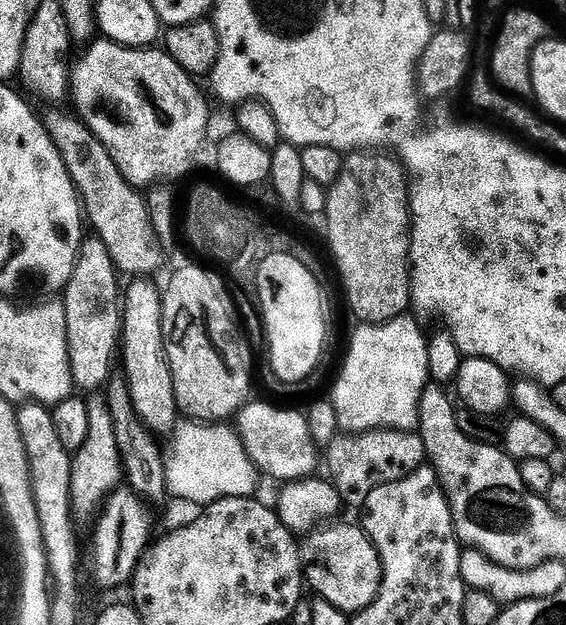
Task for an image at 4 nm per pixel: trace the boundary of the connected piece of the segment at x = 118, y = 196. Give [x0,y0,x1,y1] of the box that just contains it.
[40,103,165,277]

